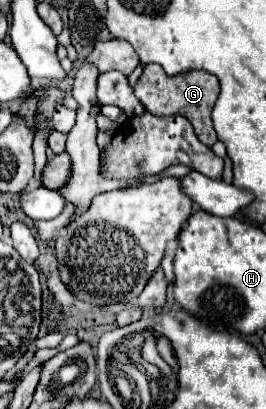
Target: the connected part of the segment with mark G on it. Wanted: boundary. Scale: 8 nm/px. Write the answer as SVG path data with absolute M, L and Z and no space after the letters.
M146 64L140 78L136 80L136 86L134 86L136 98L144 104L144 108L150 114L154 114L154 116L180 114L180 116L188 118L188 122L196 130L196 136L206 146L214 146L216 140L218 140L214 126L212 126L212 118L210 118L212 108L214 108L216 98L218 98L218 90L220 90L218 78L204 72L204 70L192 70L192 72L178 74L178 76L166 76L162 66L158 66L158 64Z

